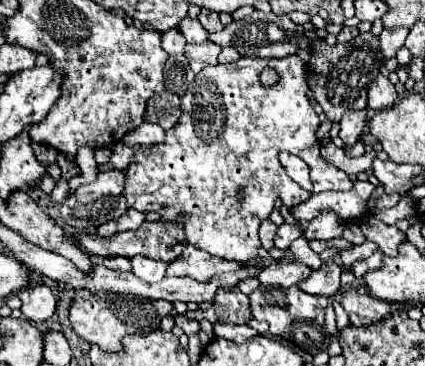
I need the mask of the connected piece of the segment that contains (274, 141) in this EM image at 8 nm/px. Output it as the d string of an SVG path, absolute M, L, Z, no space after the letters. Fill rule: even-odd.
M242 56L232 64L216 64L204 68L196 74L194 82L188 86L188 92L182 96L182 116L178 124L166 130L164 142L154 144L146 150L136 150L126 168L126 188L124 196L128 206L140 212L158 212L162 220L176 222L184 214L184 231L187 242L197 248L204 248L210 254L224 256L246 264L258 258L260 238L258 226L264 218L270 216L276 198L282 198L286 208L292 208L300 202L306 202L310 194L328 192L328 190L352 190L352 180L346 172L328 164L320 156L320 142L316 138L316 128L320 124L312 104L306 98L308 84L304 62L296 56L284 58L248 58ZM264 68L274 68L280 74L280 82L274 86L262 86L260 72ZM280 152L298 154L310 166L312 192L300 188L288 174L282 170L278 160ZM244 188L244 200L238 202L236 190Z

